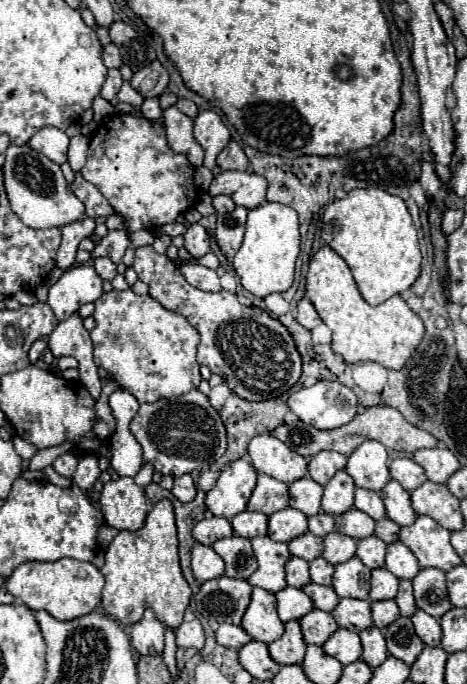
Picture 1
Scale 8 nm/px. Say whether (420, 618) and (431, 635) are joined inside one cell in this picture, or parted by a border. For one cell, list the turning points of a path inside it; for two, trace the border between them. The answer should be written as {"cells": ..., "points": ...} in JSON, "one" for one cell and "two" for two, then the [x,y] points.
{"cells":"one","points":[[423,627]]}

